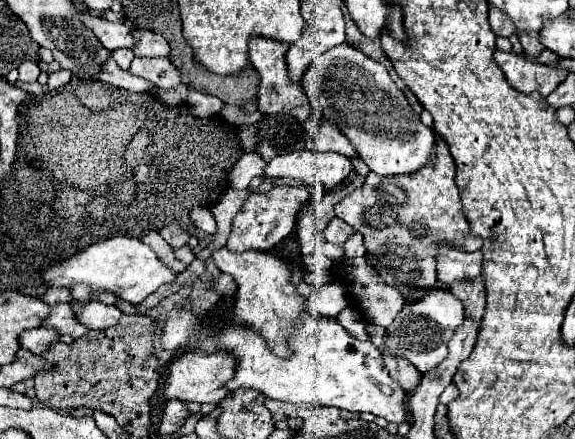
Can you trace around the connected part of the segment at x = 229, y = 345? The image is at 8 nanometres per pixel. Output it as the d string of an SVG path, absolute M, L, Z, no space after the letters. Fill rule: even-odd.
M173 310L167 318L167 326L161 332L165 350L193 348L201 352L227 350L237 356L237 370L227 388L257 388L271 400L281 402L311 402L321 406L335 406L349 412L371 412L387 422L405 422L405 388L401 388L389 372L385 372L381 352L371 344L353 338L337 320L307 312L299 320L297 332L291 334L291 346L295 354L289 360L277 358L263 336L251 328L233 326L229 330L211 330L201 324L187 310Z

